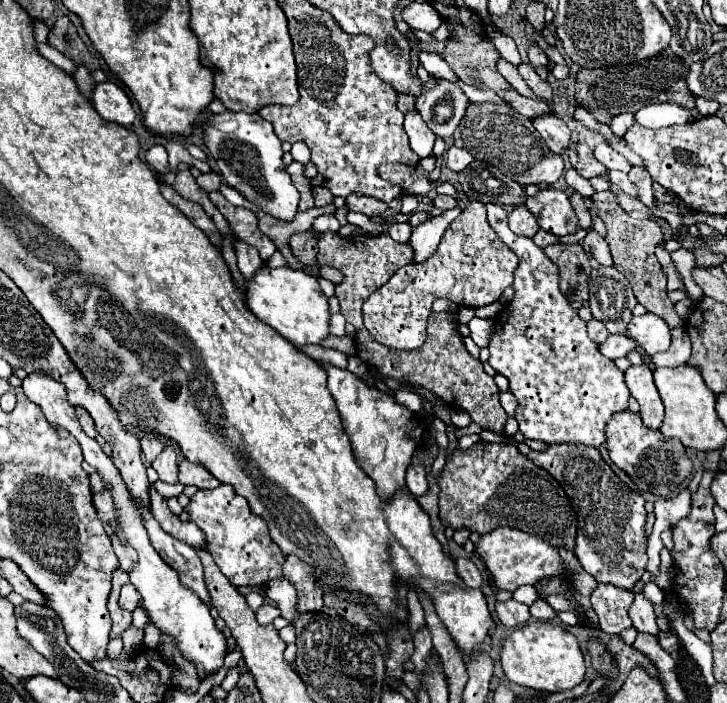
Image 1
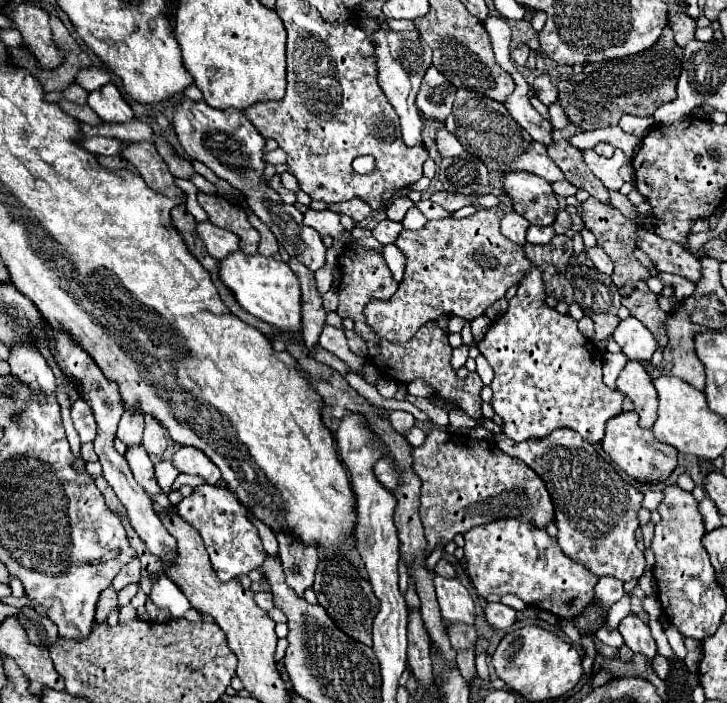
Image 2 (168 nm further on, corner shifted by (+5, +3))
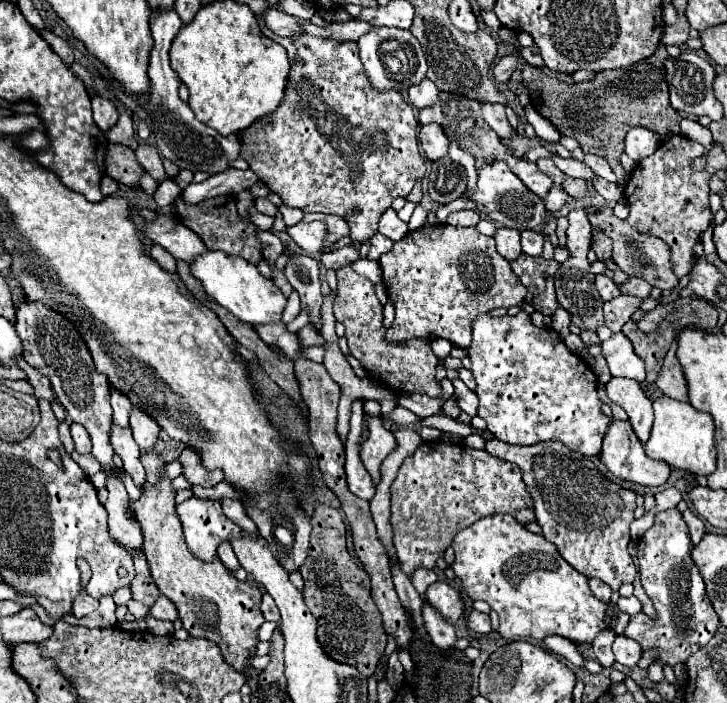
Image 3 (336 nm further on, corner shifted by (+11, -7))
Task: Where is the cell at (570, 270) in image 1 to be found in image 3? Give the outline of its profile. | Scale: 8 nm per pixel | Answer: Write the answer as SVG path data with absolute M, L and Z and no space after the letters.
M520 254L512 262L512 270L520 278L520 282L528 288L526 302L532 304L544 316L552 316L558 308L556 292L554 292L554 274L560 268L556 260L546 260L542 256Z

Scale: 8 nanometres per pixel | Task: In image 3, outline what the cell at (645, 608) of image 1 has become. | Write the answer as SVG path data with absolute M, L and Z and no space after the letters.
M616 636L614 644L612 644L616 662L620 662L622 666L634 668L638 664L638 660L642 658L642 646L636 644L636 640L628 638L628 636Z

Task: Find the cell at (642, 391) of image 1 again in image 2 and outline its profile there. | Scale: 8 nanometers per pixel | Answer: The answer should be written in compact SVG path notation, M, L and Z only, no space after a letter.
M630 360L620 372L616 386L634 402L636 412L640 414L640 426L652 428L658 416L658 396L644 366L640 362Z

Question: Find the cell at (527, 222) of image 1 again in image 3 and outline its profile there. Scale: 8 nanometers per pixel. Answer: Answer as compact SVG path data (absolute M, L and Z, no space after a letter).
M498 228L494 234L496 240L496 250L506 258L506 260L516 260L522 254L520 246L520 232L510 230L510 228Z

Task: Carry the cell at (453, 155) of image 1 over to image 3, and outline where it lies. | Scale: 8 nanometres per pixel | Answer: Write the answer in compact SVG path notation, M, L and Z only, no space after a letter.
M426 124L420 128L420 146L426 156L426 160L442 160L448 156L448 138L444 136L442 128L438 124Z

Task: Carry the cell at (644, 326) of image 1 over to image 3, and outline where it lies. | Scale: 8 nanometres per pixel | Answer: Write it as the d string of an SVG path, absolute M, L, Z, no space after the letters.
M622 332L612 334L612 338L602 342L600 346L602 346L602 356L608 362L612 376L632 378L636 382L642 382L646 378L644 360L634 352L632 342Z

